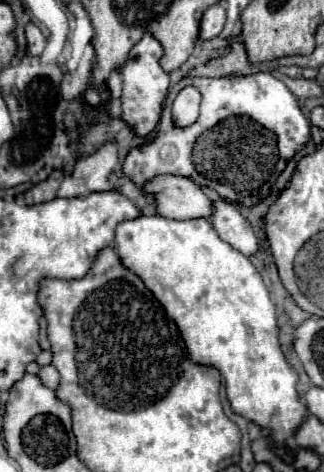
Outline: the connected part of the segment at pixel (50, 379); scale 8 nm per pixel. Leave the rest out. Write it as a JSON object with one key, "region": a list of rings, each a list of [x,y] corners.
{"region":[[[53,365],[41,367],[39,377],[41,377],[41,381],[43,381],[49,389],[57,389],[57,385],[59,385],[59,373],[57,373],[57,369],[55,369]]]}

